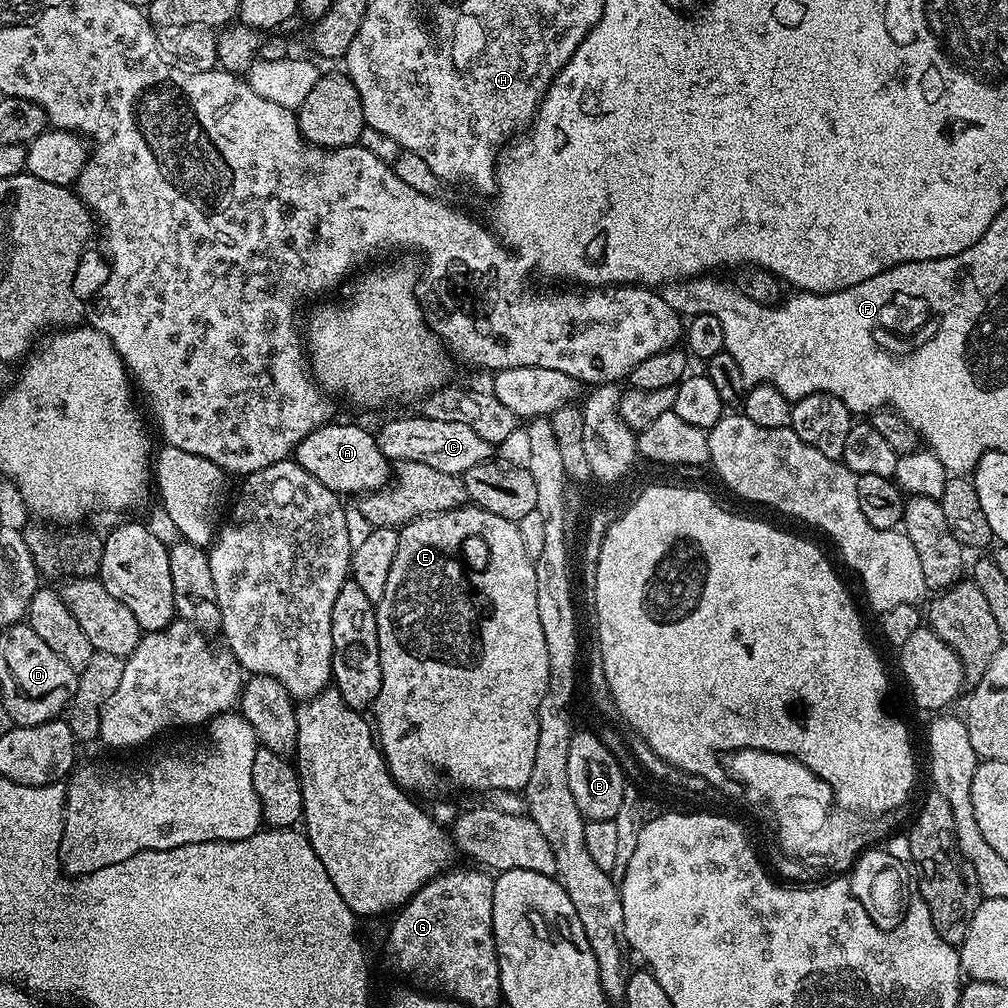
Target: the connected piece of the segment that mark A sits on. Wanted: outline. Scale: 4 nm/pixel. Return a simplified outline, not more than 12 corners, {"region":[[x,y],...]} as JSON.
{"region":[[329,422],[294,459],[332,492],[377,492],[390,462],[360,424]]}

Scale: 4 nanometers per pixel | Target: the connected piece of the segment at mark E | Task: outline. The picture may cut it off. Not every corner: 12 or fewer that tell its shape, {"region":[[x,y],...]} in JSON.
{"region":[[519,523],[399,529],[370,712],[405,790],[519,793],[550,654]]}

